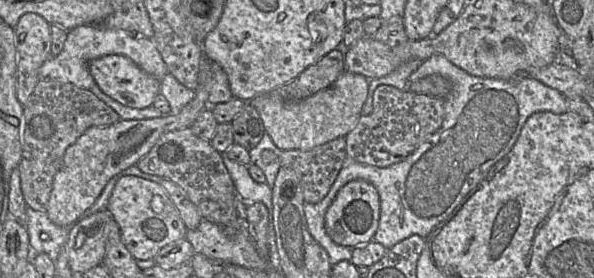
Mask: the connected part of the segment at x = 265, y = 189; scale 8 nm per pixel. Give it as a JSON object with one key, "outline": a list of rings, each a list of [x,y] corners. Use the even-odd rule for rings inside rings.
{"outline":[[[225,154],[223,163],[231,176],[239,197],[246,205],[253,203],[263,203],[269,212],[269,224],[272,213],[272,190],[267,183],[256,183],[250,176],[246,166],[240,165],[230,159]]]}

